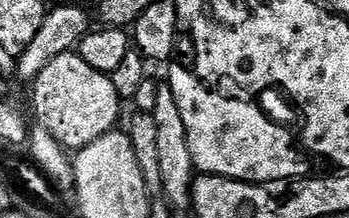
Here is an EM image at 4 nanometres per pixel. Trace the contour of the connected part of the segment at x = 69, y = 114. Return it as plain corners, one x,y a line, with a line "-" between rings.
75,51
62,54
38,74
31,85
35,123
45,128
66,150
79,150
98,142
102,134
113,131
120,120
122,101
107,72
94,70

